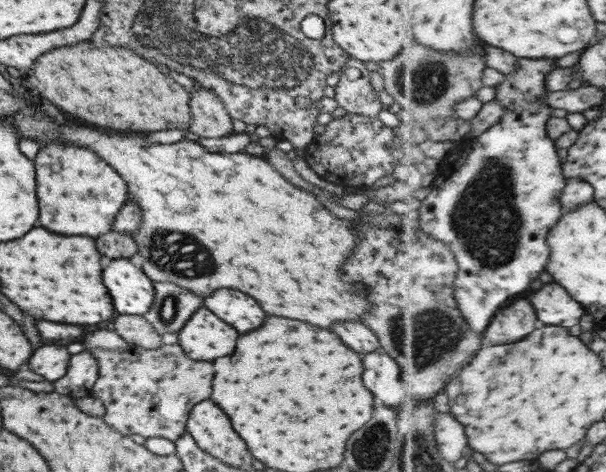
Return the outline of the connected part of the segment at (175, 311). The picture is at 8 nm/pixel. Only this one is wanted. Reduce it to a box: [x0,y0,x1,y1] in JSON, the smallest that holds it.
[144,282,201,332]

